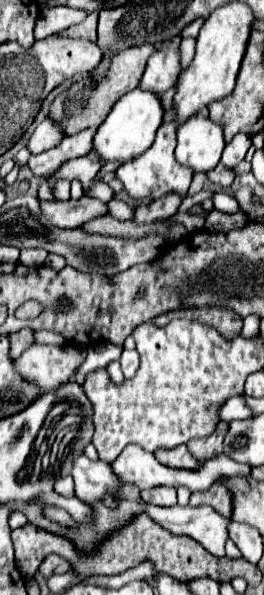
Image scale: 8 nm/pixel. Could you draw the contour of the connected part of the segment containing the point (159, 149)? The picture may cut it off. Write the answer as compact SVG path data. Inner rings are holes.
M165 122L159 130L157 130L157 138L153 142L153 146L143 152L141 156L135 156L133 160L125 162L115 174L117 178L123 182L127 194L135 200L139 198L161 198L163 194L169 194L169 192L177 192L181 196L187 194L189 190L189 184L191 184L191 178L193 178L193 170L191 168L185 168L183 164L179 164L173 156L173 150L175 150L175 142L177 142L177 122Z

